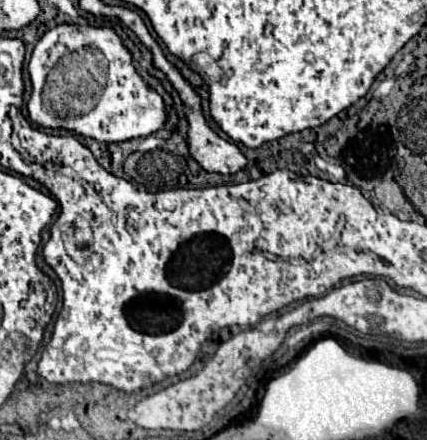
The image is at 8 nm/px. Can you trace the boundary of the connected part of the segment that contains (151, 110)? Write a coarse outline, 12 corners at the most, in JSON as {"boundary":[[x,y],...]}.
{"boundary":[[114,28],[36,44],[30,120],[98,142],[158,132],[162,96]]}

